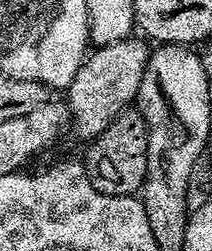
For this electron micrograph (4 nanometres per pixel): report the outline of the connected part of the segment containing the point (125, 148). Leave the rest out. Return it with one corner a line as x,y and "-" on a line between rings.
127,109
89,144
84,156
86,172
96,189
105,195
133,195
141,192
148,173
148,129
137,110

